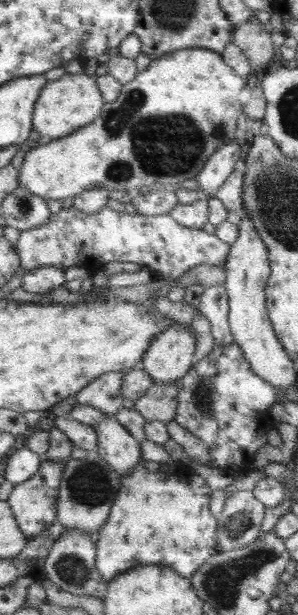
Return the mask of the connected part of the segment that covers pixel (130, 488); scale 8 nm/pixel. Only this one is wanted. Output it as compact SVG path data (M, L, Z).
M143 459L136 470L132 470L128 476L122 478L122 493L116 498L107 523L95 535L96 566L102 581L108 584L132 568L150 565L174 568L174 572L191 580L196 572L220 551L217 540L220 518L210 512L211 491L204 478L193 470L188 470L188 467L181 465L180 462L166 464Z

